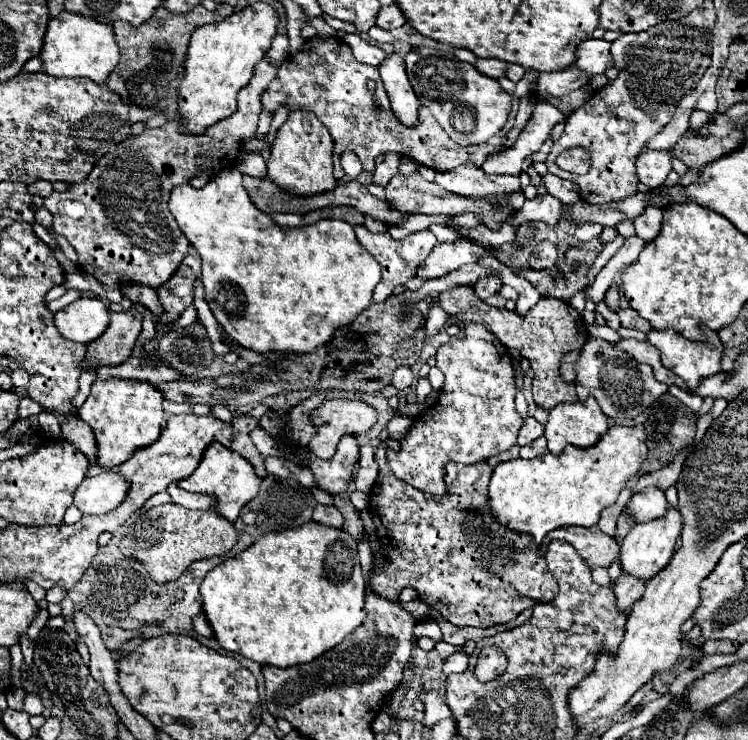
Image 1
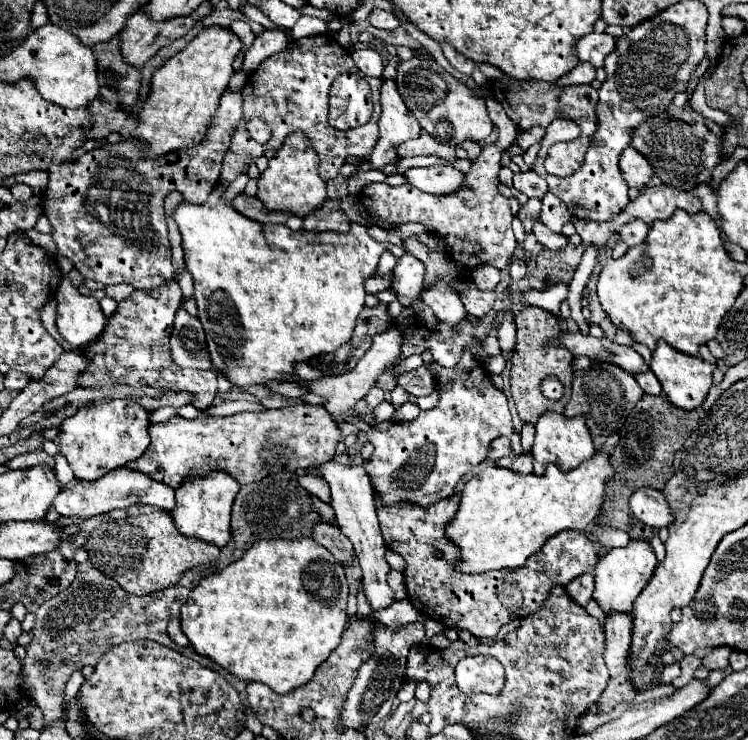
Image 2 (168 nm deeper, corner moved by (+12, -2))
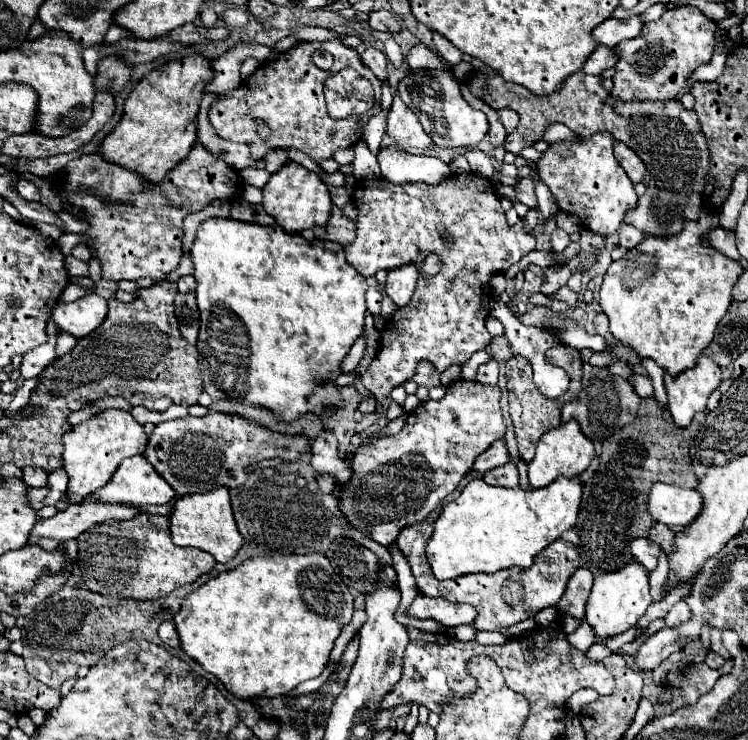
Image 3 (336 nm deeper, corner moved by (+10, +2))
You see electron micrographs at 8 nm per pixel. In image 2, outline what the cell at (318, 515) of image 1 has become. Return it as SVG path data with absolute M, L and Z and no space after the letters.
M320 519L314 527L312 539L318 545L324 545L328 551L332 551L332 555L336 555L336 559L340 559L340 563L344 565L346 561L350 561L350 557L354 555L354 547L350 543L350 539L340 531L338 525L326 523L324 519Z

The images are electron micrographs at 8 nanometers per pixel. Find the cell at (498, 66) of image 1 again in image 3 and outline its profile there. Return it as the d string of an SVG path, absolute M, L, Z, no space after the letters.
M432 33L432 41L434 41L434 47L438 49L438 53L448 61L448 63L452 63L452 65L456 65L456 63L460 63L462 61L462 53L446 39L446 37L442 37L440 33Z

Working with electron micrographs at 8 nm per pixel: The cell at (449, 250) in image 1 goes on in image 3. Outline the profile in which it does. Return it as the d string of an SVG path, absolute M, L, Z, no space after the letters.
M400 267L394 271L388 271L388 281L386 281L386 295L394 301L396 307L404 307L410 303L410 297L414 293L418 279L416 267Z

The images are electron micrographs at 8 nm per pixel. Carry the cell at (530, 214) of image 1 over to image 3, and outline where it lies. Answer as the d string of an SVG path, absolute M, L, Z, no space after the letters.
M554 229L554 233L552 233L552 251L562 253L568 247L568 243L570 243L570 235L562 229Z

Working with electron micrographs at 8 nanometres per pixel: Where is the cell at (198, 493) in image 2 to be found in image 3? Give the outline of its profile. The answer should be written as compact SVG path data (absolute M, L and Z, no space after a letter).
M214 489L204 495L198 493L180 497L174 503L174 513L170 515L170 535L174 545L206 551L216 559L216 563L228 563L244 543L232 517L228 489Z

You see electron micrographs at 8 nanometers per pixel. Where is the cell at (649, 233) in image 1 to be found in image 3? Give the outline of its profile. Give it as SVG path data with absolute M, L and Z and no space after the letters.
M626 223L620 227L618 235L620 235L620 245L626 247L626 249L634 249L646 237L646 235L642 235L642 231L638 231L636 227L630 227Z

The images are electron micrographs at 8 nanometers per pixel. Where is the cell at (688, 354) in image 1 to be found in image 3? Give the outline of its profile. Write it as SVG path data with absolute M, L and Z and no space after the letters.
M700 355L696 367L682 371L678 377L670 377L666 373L664 383L668 393L668 409L674 423L688 427L692 417L706 409L710 393L720 387L722 371L712 359Z

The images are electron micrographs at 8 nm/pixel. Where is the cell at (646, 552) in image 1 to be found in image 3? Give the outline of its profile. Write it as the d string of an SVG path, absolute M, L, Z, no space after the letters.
M638 561L628 563L622 571L596 577L590 599L586 603L586 617L584 617L584 621L594 631L594 643L606 645L610 637L620 635L630 627L634 627L636 621L646 613L650 603L652 603L652 597L648 589L648 573L646 573L646 567Z

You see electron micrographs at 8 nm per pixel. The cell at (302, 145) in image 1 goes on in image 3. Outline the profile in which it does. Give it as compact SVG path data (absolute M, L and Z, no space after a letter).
M288 163L284 165L278 173L274 173L270 177L270 181L266 183L264 191L264 201L262 207L266 209L268 215L272 215L276 219L276 223L290 235L294 233L302 233L306 229L312 229L316 225L324 227L330 219L330 209L332 209L332 201L330 201L330 193L328 187L320 181L320 177L308 169L304 169L298 163Z

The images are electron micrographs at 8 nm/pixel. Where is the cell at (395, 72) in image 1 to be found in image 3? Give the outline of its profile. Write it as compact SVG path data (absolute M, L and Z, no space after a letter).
M394 93L392 109L388 113L386 133L404 149L428 149L434 145L424 133L418 117L404 105L398 93Z

